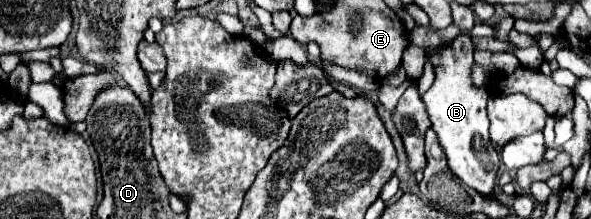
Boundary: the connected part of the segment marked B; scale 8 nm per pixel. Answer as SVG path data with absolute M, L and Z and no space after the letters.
M459 35L451 45L429 51L431 63L435 67L437 79L433 87L421 95L427 105L429 117L433 121L433 129L439 135L439 141L447 153L449 169L453 175L461 179L467 187L475 189L485 197L493 197L497 169L499 169L499 153L495 145L489 141L489 119L487 119L487 89L479 89L471 81L471 65L473 65L473 43L467 35Z

